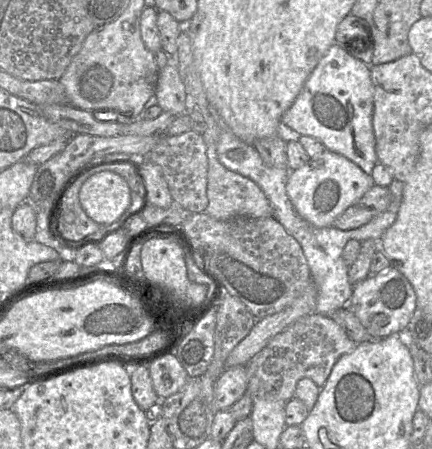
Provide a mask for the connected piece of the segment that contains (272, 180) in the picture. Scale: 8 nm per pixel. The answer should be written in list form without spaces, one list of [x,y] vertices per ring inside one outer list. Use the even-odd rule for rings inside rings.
[[[209,104],[209,110],[219,127],[219,139],[217,142],[217,157],[219,162],[227,169],[234,171],[244,177],[251,179],[263,191],[272,207],[272,216],[283,226],[286,232],[291,235],[301,246],[307,260],[312,282],[315,284],[318,296],[316,302],[316,313],[331,316],[335,311],[347,307],[354,286],[348,280],[349,267],[342,258],[345,244],[356,239],[359,242],[367,239],[379,240],[385,231],[395,222],[402,200],[404,183],[393,179],[388,186],[392,200],[388,208],[381,214],[374,217],[368,223],[351,230],[341,230],[332,226],[315,227],[303,219],[294,209],[286,192],[286,182],[290,174],[288,168],[270,167],[264,164],[258,151],[252,146],[240,140],[231,131],[218,111]],[[235,149],[243,151],[242,160],[234,160],[230,153]]]

